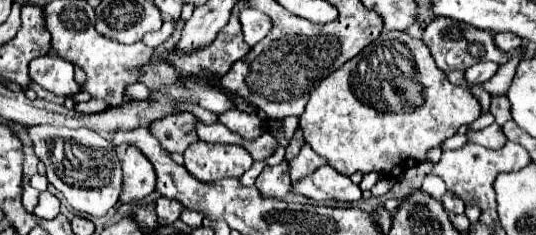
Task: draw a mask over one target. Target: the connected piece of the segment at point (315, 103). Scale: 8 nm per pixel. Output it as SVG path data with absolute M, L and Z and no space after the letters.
M384 31L370 47L358 53L358 57L346 61L340 69L320 81L314 93L310 93L298 121L304 139L318 155L326 157L336 171L344 175L352 175L354 171L378 171L396 177L406 169L424 163L428 149L442 145L444 139L452 137L462 125L470 125L478 117L480 103L476 97L468 89L454 87L446 79L446 73L436 67L428 47L420 39L412 39L402 31Z

